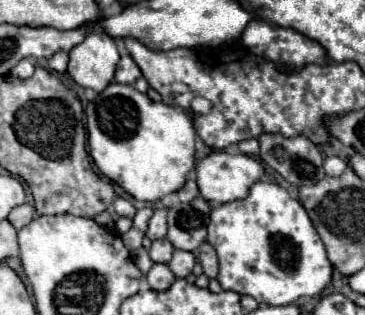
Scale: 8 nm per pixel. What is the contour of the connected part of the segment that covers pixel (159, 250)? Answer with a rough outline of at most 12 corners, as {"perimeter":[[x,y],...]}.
{"perimeter":[[168,238],[154,240],[150,246],[152,262],[168,262],[174,246]]}

